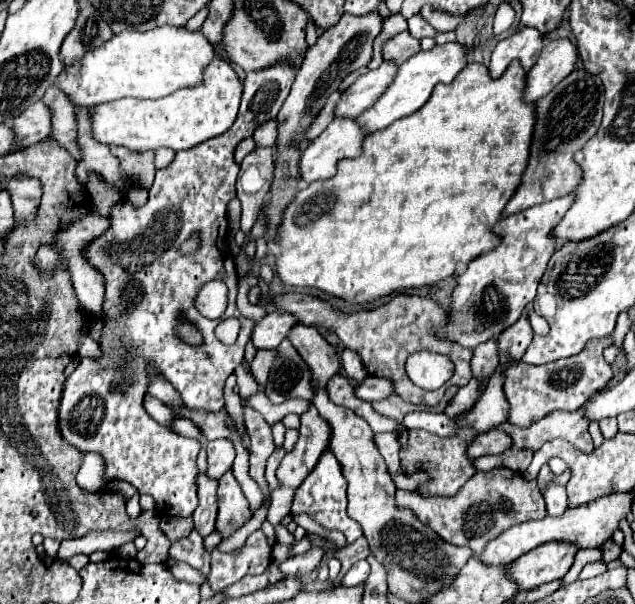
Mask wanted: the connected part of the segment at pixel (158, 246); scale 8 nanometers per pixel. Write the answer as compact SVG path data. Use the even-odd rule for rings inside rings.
M287 62L275 64L267 70L249 72L243 82L239 120L235 120L235 128L231 128L231 132L225 132L223 136L215 136L215 140L207 140L207 144L199 144L191 148L191 152L175 154L169 166L157 170L155 184L149 192L149 204L145 204L143 208L117 208L115 206L111 210L111 228L107 230L107 234L91 242L85 254L87 260L95 268L99 268L99 272L103 272L107 280L107 296L105 296L103 312L115 312L115 316L105 318L105 326L101 332L103 360L83 358L63 386L63 396L59 400L59 422L57 422L59 432L81 454L95 452L105 460L103 480L107 484L115 480L125 480L133 484L139 494L153 496L157 514L161 518L191 516L193 510L197 508L195 478L199 470L197 470L195 460L197 460L201 442L195 438L183 438L173 432L165 432L163 426L159 426L155 420L151 420L151 416L147 416L143 408L143 396L147 392L147 382L149 382L147 360L155 362L155 368L159 368L167 376L167 380L175 386L175 390L181 394L183 402L189 408L203 408L207 412L219 412L225 406L223 384L227 376L243 362L245 344L251 340L251 332L255 326L253 320L241 318L243 328L239 332L237 342L233 346L225 346L215 336L215 326L219 320L209 320L209 318L223 316L227 308L227 288L237 290L237 272L235 272L235 264L229 256L231 252L227 250L227 240L225 240L228 235L227 204L229 200L235 198L235 178L239 172L239 164L231 162L231 154L235 146L243 138L249 138L259 124L279 114L287 98L287 92L291 90L293 80L295 80L295 68ZM193 232L201 234L199 252L193 256L179 254L177 252L179 246ZM181 318L197 326L197 330L203 334L201 346L191 346L177 336L175 328Z

